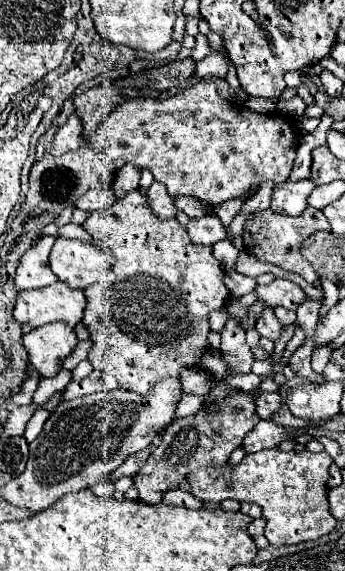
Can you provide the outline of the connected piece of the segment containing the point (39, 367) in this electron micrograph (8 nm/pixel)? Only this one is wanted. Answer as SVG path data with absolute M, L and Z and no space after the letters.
M60 322L46 324L24 334L24 348L30 356L28 362L36 372L42 372L44 378L50 378L62 370L62 358L66 358L76 344L78 338L74 330Z

